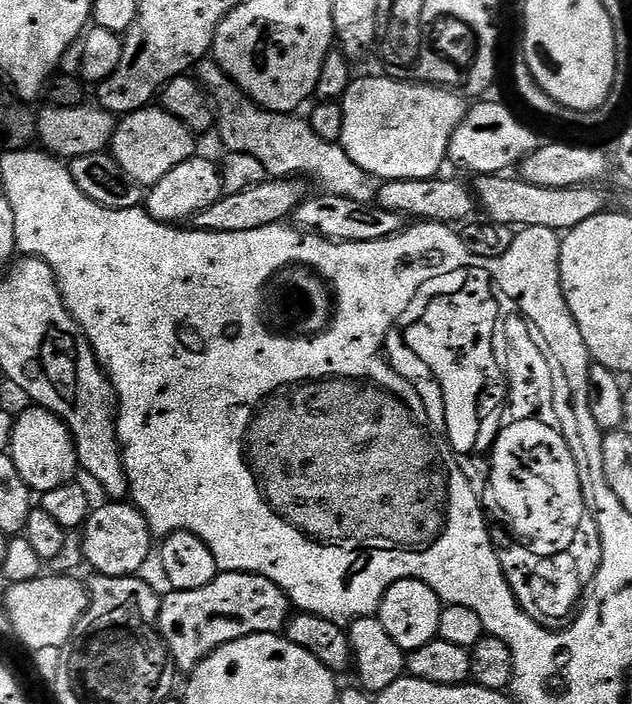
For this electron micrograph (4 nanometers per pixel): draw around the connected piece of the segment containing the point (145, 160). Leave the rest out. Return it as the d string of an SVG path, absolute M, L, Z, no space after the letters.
M149 106L130 112L117 123L112 133L110 151L118 166L134 178L134 182L151 186L157 184L174 166L182 166L191 156L197 155L197 137L192 129L187 128L178 118L165 112L163 107Z

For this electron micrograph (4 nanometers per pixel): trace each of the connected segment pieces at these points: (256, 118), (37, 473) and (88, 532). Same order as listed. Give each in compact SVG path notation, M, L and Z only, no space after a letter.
M205 58L201 60L194 69L194 76L200 81L200 87L208 93L211 103L214 105L214 128L215 131L220 131L220 140L225 144L225 149L228 152L251 154L254 158L258 158L258 162L262 162L262 166L266 166L269 177L317 180L324 187L321 189L329 196L350 198L354 202L362 202L363 204L370 204L375 201L378 184L374 177L366 170L362 170L362 166L354 163L339 142L318 138L318 134L314 134L311 123L307 119L299 120L299 115L296 114L269 112L268 109L261 108L256 101L248 97L247 92L242 91L222 71L215 59Z
M28 406L24 413L16 416L16 425L12 435L10 455L18 474L28 483L33 493L42 494L46 490L54 490L57 486L66 486L77 479L78 461L76 459L76 441L63 420L59 420L52 412L39 406Z
M104 502L101 506L93 507L88 515L87 522L82 529L84 545L84 564L97 576L134 576L143 573L144 563L148 560L148 555L153 555L154 537L150 526L146 522L144 515L137 510L135 504L131 502Z

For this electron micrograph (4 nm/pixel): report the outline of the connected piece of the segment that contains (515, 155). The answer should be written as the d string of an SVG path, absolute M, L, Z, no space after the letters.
M476 102L473 108L471 105L471 107L465 111L462 122L458 122L458 126L450 138L448 160L451 161L451 163L461 164L464 168L469 168L472 174L479 174L481 176L494 176L507 173L509 170L515 169L521 160L524 160L525 157L537 148L538 139L536 140L535 134L532 133L506 105L480 103L484 102Z

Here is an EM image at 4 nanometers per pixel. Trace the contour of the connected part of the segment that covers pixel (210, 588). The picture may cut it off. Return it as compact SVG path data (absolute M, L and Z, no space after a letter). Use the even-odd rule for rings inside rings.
M220 572L214 582L202 586L198 590L189 592L169 591L160 602L160 637L168 646L168 655L172 663L181 673L191 673L193 668L200 665L214 650L218 650L223 644L234 642L238 638L246 638L263 632L277 634L285 631L289 616L293 615L294 605L270 578L262 578L253 572Z

